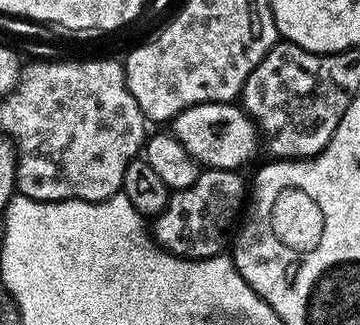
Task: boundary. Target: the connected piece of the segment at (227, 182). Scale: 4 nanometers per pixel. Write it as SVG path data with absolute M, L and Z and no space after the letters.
M205 168L198 175L198 179L190 183L190 187L169 192L166 207L162 207L162 211L150 225L150 232L155 237L156 244L167 253L173 253L175 257L189 257L191 261L221 256L233 240L234 230L246 205L246 177L244 181L242 174L243 172L235 169Z

